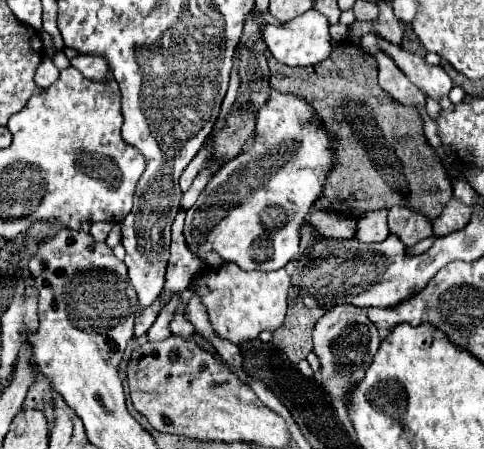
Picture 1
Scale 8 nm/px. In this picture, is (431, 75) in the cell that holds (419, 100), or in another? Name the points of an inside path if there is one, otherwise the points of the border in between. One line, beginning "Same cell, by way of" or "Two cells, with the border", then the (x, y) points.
Two cells, with the border (374, 55), (376, 53), (387, 55), (426, 97)

